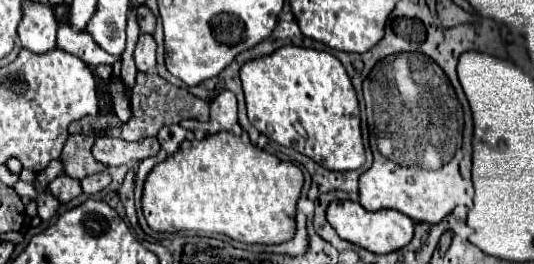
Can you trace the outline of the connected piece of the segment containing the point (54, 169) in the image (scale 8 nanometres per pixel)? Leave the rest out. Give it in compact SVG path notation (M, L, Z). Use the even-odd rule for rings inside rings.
M60 159L51 161L51 165L43 171L43 173L39 173L39 181L35 183L35 189L39 189L39 191L43 191L43 185L49 185L55 177L59 177L63 173L63 165Z

